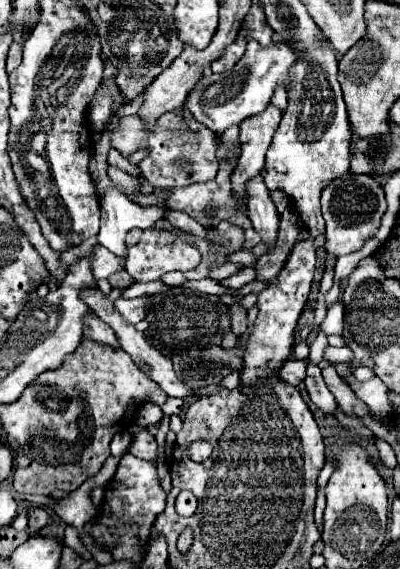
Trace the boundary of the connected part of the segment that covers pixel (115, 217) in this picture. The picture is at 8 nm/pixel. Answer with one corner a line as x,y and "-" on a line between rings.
108,187
100,197
102,223
98,233
98,243
116,253
118,257
126,255
124,237
130,229
152,227
152,219
164,217
164,209
148,205
140,207
128,199
118,187

